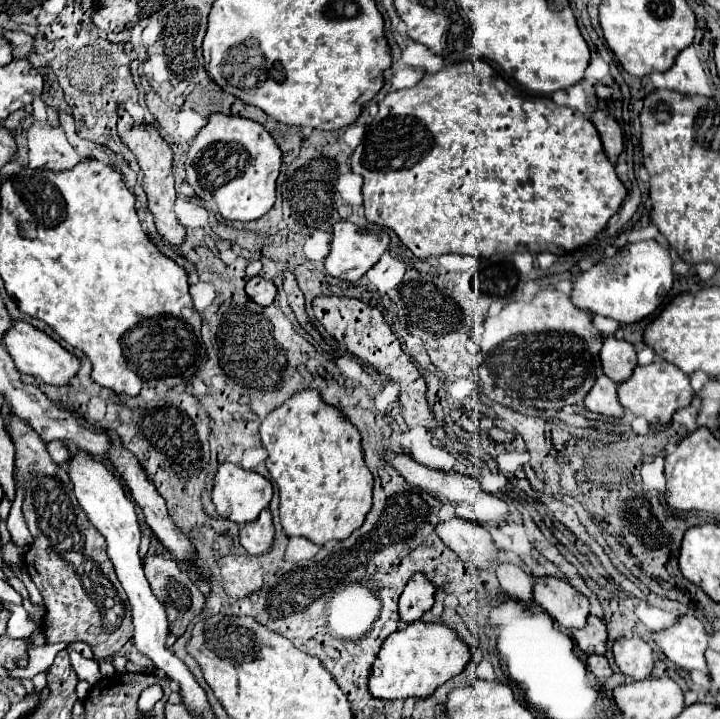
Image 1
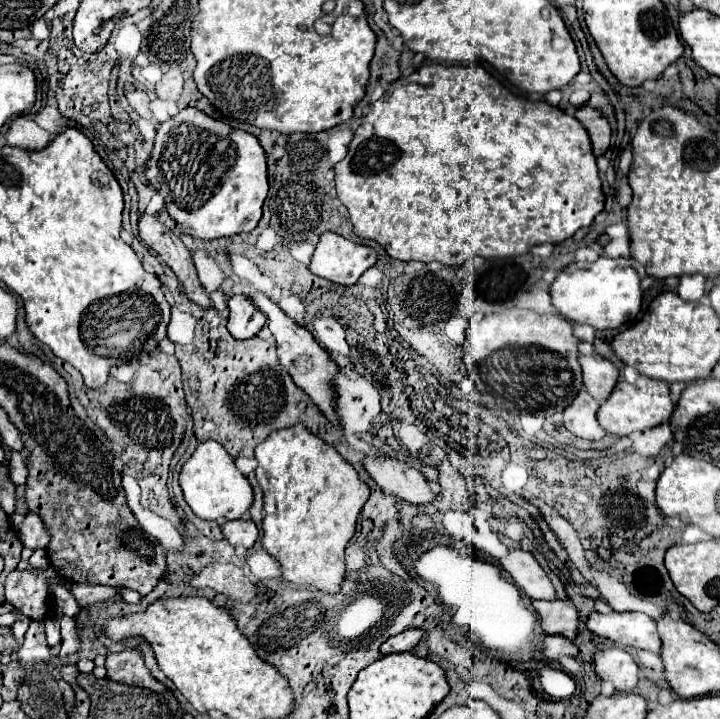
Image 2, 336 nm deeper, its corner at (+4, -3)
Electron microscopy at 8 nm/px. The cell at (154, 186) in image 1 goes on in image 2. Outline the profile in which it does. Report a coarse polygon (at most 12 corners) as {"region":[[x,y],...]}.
{"region":[[141,214],[139,236],[171,266],[183,292],[211,306],[191,252],[157,214]]}

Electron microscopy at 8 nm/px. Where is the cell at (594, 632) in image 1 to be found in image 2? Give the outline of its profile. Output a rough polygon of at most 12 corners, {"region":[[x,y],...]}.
{"region":[[533,602],[547,634],[575,640],[579,612],[571,602]]}

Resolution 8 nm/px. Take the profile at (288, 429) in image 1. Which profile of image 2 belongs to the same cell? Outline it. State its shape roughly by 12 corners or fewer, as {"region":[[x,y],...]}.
{"region":[[305,424],[257,448],[263,548],[337,592],[369,486]]}

